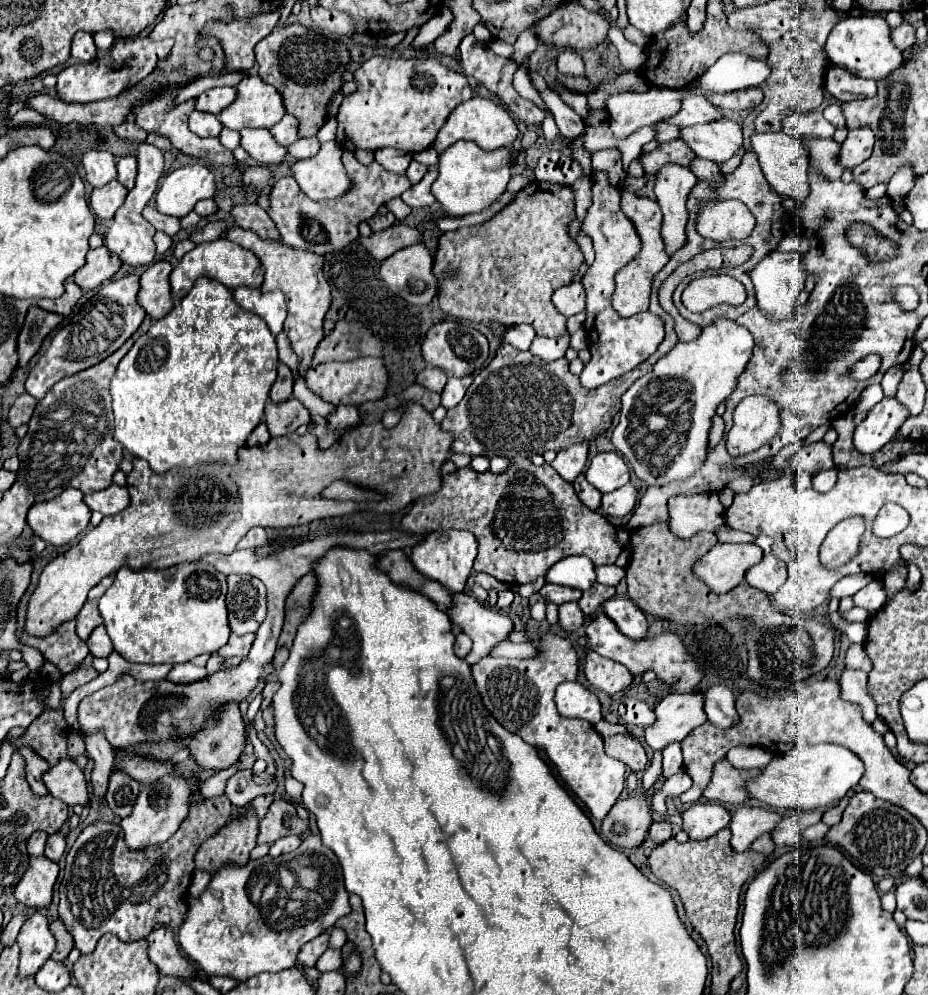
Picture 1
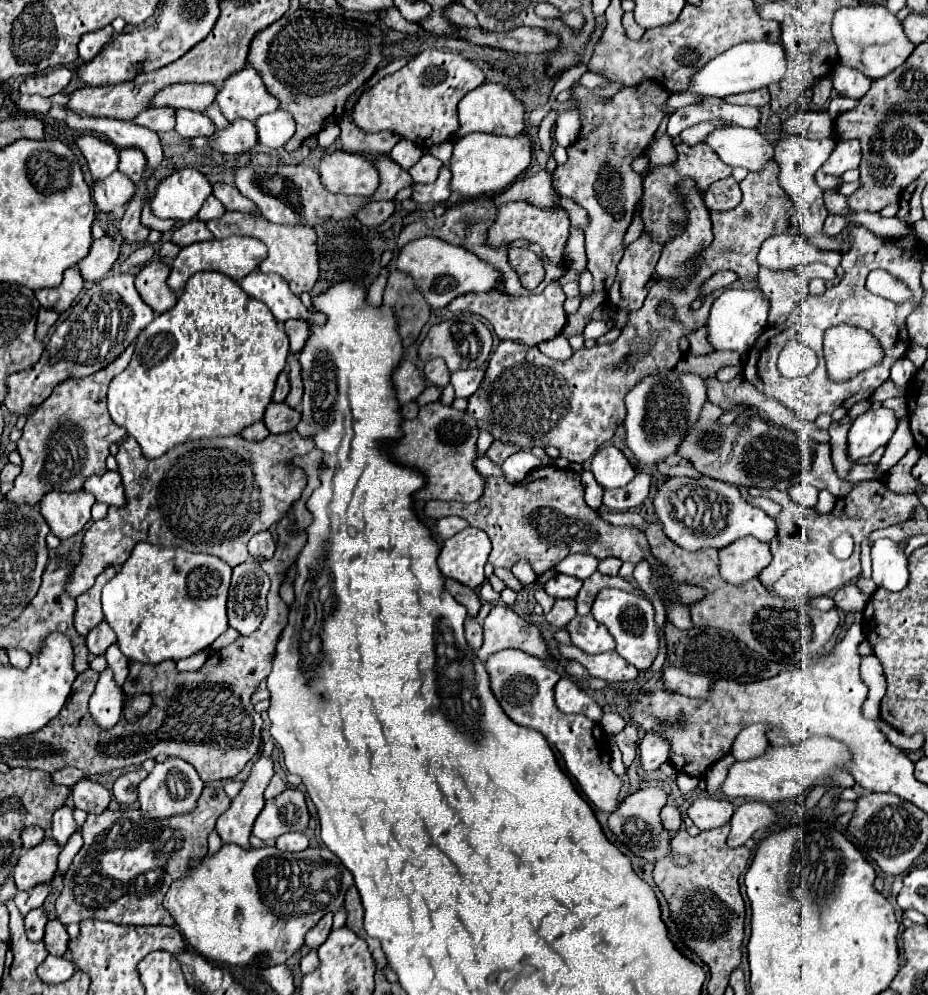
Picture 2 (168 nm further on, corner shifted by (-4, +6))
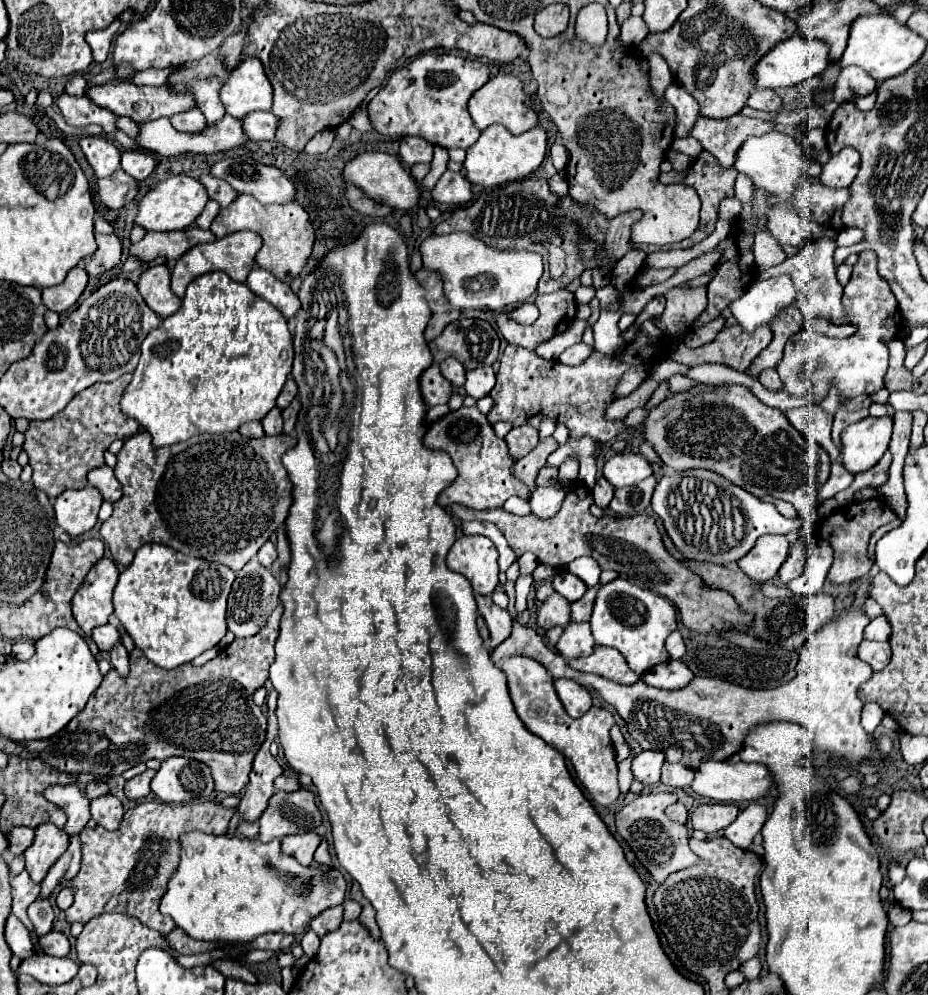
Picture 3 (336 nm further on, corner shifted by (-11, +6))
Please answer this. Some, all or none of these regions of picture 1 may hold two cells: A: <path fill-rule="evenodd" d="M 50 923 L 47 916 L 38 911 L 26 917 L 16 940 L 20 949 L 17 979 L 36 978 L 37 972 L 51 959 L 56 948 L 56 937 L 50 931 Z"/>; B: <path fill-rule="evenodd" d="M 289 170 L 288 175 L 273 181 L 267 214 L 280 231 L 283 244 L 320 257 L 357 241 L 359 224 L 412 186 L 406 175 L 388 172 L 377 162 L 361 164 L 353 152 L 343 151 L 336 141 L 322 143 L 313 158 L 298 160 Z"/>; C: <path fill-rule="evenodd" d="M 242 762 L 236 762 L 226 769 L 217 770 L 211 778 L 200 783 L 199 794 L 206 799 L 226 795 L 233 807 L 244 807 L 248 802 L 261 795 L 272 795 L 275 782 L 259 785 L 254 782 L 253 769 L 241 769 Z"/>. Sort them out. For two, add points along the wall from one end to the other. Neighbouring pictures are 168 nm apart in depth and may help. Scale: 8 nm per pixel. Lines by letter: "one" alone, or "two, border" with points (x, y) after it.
A: one
B: two, border (343, 151), (340, 161), (350, 184), (339, 196), (322, 200), (310, 199), (288, 174)
C: two, border (240, 768), (226, 782), (224, 794)

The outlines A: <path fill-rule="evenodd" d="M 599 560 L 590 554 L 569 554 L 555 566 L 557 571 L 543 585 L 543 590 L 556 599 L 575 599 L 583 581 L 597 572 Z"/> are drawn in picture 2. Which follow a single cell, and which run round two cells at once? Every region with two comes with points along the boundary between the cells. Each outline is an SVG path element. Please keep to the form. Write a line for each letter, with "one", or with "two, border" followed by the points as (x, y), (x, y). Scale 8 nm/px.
A: two, border (557, 573), (566, 573), (583, 580)

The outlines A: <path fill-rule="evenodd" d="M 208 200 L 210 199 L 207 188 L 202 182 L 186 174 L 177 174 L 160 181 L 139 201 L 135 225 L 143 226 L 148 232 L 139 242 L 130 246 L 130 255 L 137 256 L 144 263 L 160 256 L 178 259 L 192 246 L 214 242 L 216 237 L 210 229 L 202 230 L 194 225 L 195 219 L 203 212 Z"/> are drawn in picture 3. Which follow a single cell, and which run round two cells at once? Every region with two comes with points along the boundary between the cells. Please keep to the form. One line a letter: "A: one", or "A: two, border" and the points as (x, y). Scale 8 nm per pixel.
A: two, border (193, 225), (169, 231), (148, 231)

